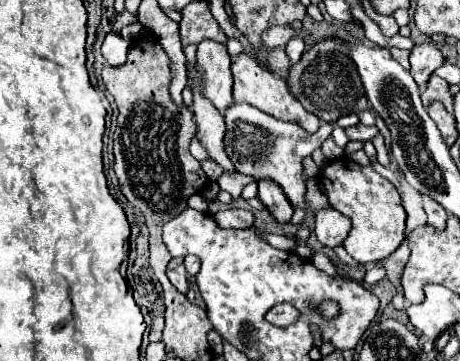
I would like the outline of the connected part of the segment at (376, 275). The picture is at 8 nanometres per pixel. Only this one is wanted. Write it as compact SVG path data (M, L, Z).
M374 265L374 267L368 267L364 283L366 283L366 285L376 285L376 283L378 283L378 281L382 281L384 277L386 277L384 267L382 267L382 265Z

